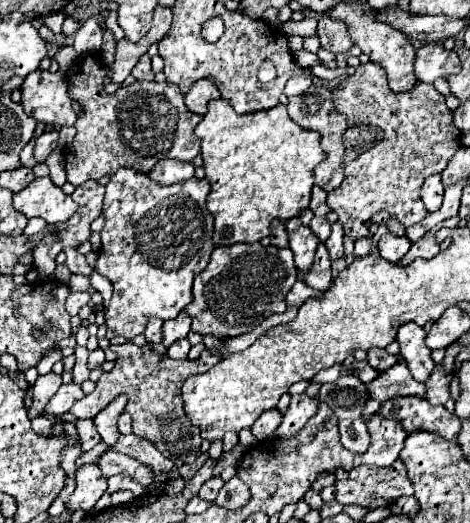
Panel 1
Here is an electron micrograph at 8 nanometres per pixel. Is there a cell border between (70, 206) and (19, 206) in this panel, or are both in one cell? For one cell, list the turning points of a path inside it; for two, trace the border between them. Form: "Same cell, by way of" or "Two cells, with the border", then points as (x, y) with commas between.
Same cell, by way of (55, 209), (41, 206), (22, 201)

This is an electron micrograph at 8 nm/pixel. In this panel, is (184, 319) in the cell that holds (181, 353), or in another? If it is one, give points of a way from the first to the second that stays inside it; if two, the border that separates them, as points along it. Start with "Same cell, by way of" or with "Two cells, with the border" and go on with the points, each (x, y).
Two cells, with the border (167, 349), (170, 348), (170, 346), (177, 340), (187, 338)

